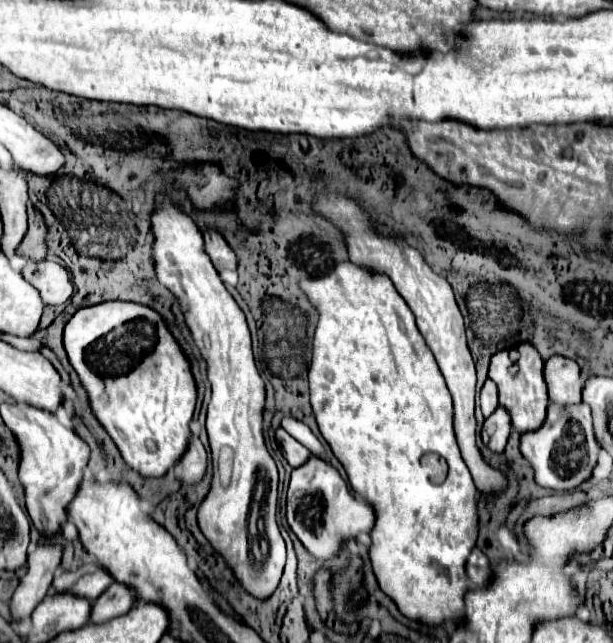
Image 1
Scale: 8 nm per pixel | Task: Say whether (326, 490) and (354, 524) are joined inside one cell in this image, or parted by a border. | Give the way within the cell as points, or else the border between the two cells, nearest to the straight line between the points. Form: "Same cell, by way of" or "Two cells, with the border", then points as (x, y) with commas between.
Same cell, by way of (338, 506)

